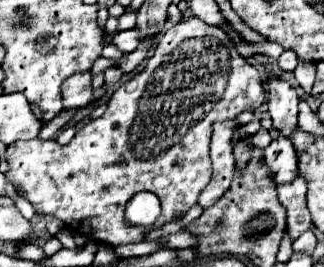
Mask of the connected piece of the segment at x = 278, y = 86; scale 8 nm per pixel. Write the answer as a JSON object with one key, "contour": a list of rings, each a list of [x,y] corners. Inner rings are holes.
{"contour":[[[268,71],[268,113],[274,121],[274,127],[280,135],[290,137],[290,133],[298,127],[298,95],[294,87],[290,87],[284,79],[276,77],[274,71]]]}

